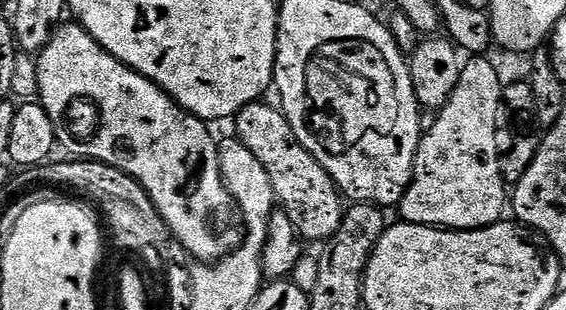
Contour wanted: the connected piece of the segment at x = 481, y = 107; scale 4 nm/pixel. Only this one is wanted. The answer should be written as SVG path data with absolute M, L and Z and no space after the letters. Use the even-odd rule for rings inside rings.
M477 54L462 63L456 90L436 113L437 121L430 128L428 125L422 135L413 163L413 180L399 205L400 219L406 224L428 224L446 230L485 228L498 223L507 212L507 179L501 170L502 153L497 153L497 115L503 112L503 81L496 66L485 59L489 58Z

